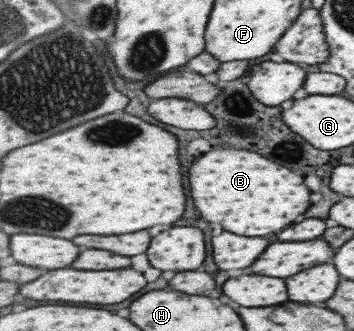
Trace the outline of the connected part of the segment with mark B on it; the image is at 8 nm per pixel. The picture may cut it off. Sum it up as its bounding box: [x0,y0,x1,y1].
[191,150,311,236]

